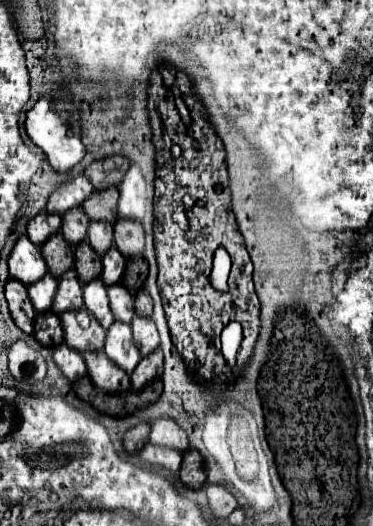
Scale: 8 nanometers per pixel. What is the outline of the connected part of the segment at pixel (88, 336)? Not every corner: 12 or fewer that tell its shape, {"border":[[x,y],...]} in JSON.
{"border":[[61,315],[65,343],[77,351],[101,351],[107,332],[85,333],[90,315]]}

